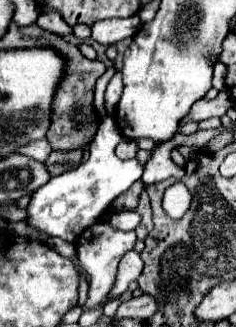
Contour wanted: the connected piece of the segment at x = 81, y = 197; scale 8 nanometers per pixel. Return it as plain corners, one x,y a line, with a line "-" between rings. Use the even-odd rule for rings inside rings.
103,118
99,122
97,134
89,144
89,160
81,162
75,170
69,170
61,176
51,178
45,186
41,186
29,202
29,218
27,222
39,232
61,238
67,242
75,242
85,228
105,214
107,206
125,190
131,188
135,180
143,174
143,164
137,160
121,160
115,154
115,146
123,138
119,124
115,118

